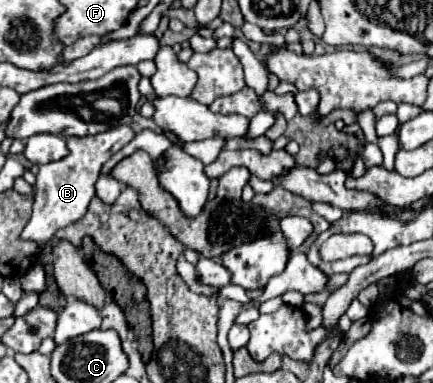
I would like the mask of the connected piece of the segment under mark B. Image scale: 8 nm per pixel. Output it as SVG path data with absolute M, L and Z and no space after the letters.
M118 126L104 134L88 136L88 138L68 138L68 150L70 154L58 162L48 162L40 166L40 172L36 176L36 194L34 194L34 210L32 218L22 230L22 240L34 240L38 244L54 238L58 228L64 228L76 220L80 220L90 200L94 198L94 182L100 174L100 168L114 152L124 148L134 138L134 132L130 126Z

